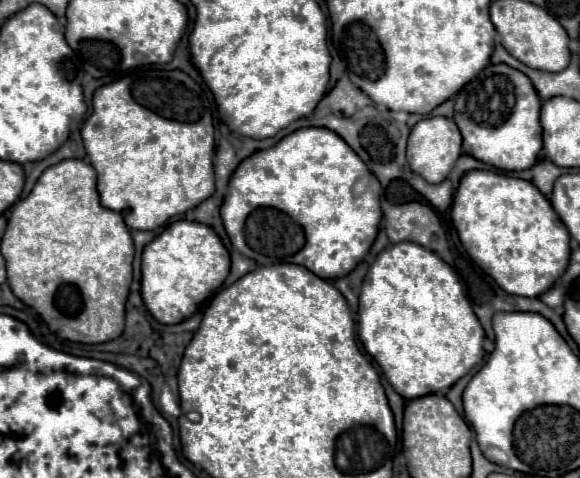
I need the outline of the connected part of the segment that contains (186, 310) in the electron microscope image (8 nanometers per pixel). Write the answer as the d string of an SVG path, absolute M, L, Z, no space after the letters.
M174 221L142 253L142 299L150 315L166 325L192 317L217 292L230 271L230 255L212 227L196 221Z

